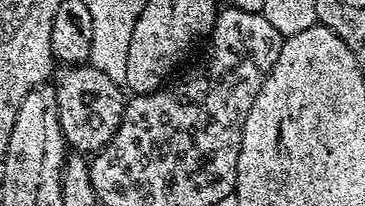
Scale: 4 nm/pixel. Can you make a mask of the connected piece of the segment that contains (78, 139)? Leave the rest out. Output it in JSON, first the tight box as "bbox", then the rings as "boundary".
{"bbox":[52,64,127,156],"boundary":[[[91,64],[62,65],[56,71],[55,81],[52,85],[55,88],[55,100],[59,100],[59,124],[63,128],[65,144],[70,151],[92,156],[113,139],[115,132],[119,132],[127,94],[119,83],[111,80],[111,76],[107,76],[107,72],[99,72],[99,68],[95,68]]]}

